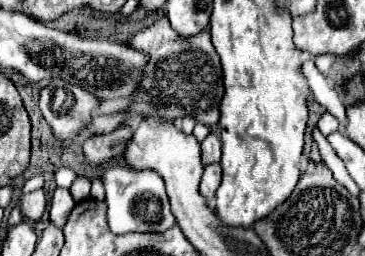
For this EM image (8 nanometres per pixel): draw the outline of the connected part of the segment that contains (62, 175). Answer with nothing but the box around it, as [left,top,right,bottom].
[53,168,77,188]

